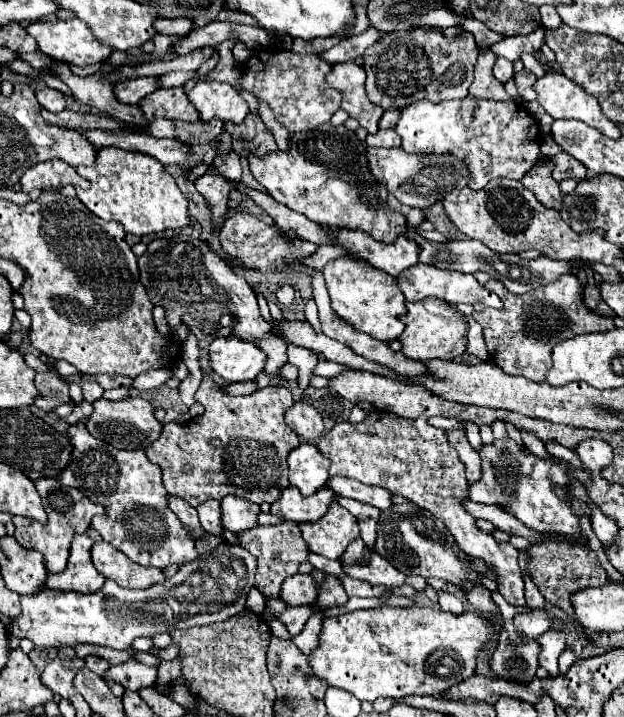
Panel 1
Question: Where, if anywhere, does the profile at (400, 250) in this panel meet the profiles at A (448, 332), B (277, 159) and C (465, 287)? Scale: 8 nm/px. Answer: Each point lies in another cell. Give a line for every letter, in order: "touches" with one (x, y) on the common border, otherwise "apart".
A: apart
B: touches (368, 233)
C: touches (406, 269)

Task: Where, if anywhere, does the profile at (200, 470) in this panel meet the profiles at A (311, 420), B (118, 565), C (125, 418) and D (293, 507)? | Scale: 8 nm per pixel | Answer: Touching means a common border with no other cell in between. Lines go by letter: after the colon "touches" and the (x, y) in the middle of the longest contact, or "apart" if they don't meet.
A: touches (288, 424)
B: apart
C: touches (156, 439)
D: touches (280, 494)

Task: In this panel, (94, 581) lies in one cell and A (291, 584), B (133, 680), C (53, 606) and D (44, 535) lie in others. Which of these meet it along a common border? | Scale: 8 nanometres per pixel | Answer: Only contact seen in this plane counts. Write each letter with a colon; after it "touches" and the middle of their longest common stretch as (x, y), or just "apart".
A: apart
B: apart
C: touches (76, 591)
D: touches (69, 553)

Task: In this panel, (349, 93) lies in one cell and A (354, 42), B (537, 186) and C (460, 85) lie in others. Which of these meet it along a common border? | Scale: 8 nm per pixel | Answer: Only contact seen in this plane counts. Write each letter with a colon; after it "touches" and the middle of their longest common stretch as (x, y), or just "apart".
A: touches (344, 61)
B: apart
C: touches (366, 92)

